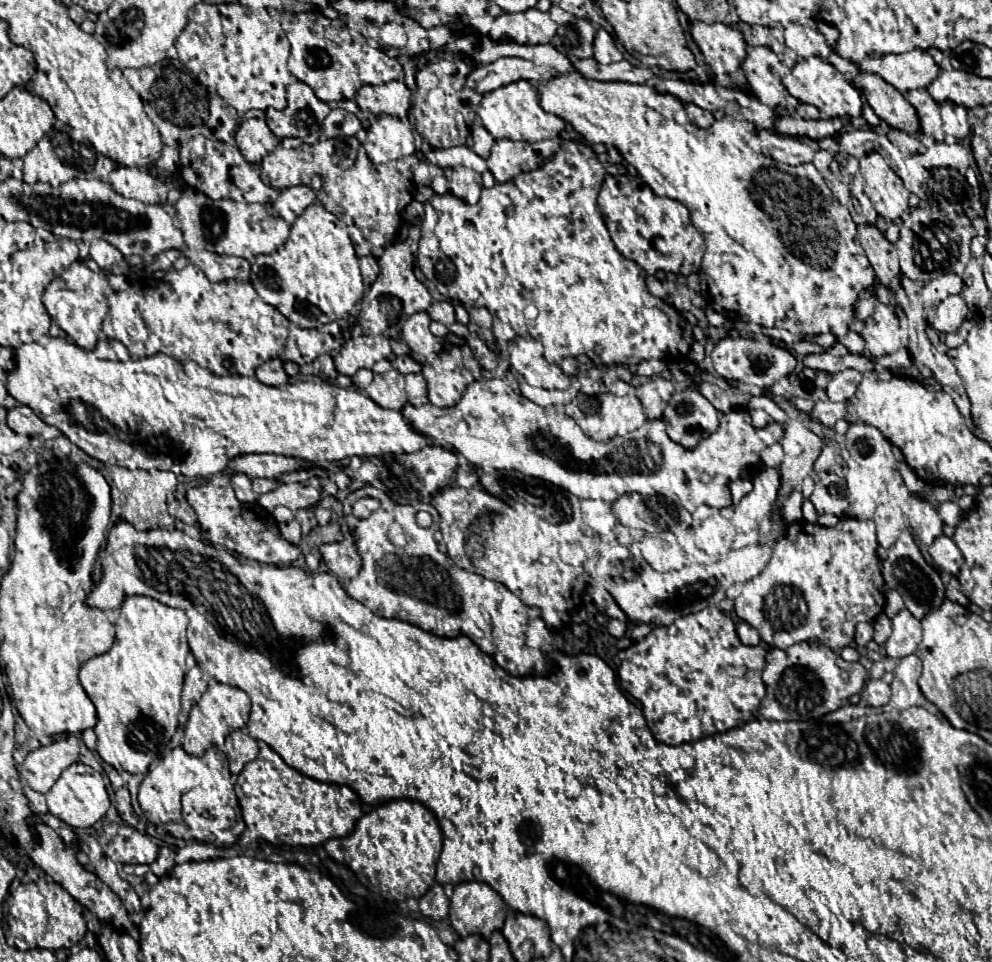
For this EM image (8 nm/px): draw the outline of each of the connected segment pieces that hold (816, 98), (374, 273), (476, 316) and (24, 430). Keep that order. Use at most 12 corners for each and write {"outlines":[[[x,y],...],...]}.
{"outlines":[[[818,57],[780,81],[826,117],[858,117],[860,93]],[[360,257],[360,271],[366,283],[378,277],[378,261]],[[486,307],[472,309],[472,319],[480,327],[492,327],[492,315]],[[24,405],[6,411],[14,433],[36,435],[40,419]]]}

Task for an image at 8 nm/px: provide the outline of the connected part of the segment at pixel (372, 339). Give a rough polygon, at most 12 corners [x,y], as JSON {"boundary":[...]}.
{"boundary":[[350,337],[334,355],[338,373],[352,377],[390,359],[390,339]]}

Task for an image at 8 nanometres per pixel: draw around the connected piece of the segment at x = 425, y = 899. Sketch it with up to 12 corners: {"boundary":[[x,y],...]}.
{"boundary":[[434,881],[420,899],[422,915],[446,919],[450,901]]}

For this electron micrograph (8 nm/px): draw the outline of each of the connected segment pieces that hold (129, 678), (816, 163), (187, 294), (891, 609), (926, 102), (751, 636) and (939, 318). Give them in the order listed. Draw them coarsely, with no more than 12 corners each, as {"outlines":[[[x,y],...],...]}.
{"outlines":[[[128,595],[78,669],[98,755],[146,773],[176,729],[182,609]],[[816,151],[812,167],[824,173],[832,155],[828,151]],[[166,271],[108,295],[104,335],[254,377],[290,321],[248,281]],[[894,591],[886,593],[886,609],[888,617],[894,617],[904,609],[902,597]],[[924,89],[906,101],[918,115],[920,131],[942,141],[940,105]],[[736,623],[742,645],[758,645],[760,633],[746,623]],[[960,295],[938,303],[932,327],[950,333],[964,321]]]}

